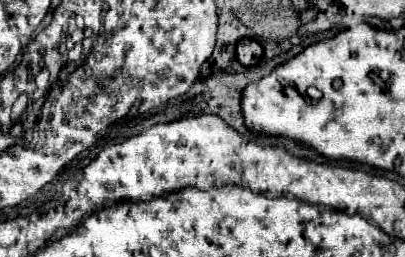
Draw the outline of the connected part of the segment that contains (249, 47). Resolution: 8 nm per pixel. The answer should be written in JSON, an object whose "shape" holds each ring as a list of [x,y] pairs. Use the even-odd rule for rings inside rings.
{"shape":[[[242,39],[236,47],[236,57],[238,61],[244,65],[244,67],[250,67],[250,65],[256,65],[262,57],[262,45],[256,41],[256,39]]]}

